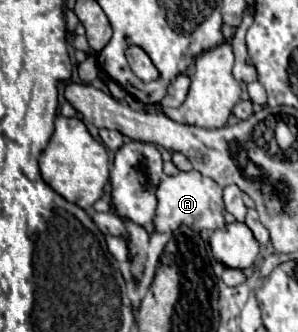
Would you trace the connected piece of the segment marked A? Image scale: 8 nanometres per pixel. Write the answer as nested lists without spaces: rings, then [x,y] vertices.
[[[194,169],[186,171],[186,173],[178,173],[174,177],[162,179],[162,183],[158,185],[156,197],[158,197],[158,209],[156,209],[154,227],[158,231],[178,229],[182,225],[186,225],[196,232],[214,231],[214,229],[224,229],[226,227],[222,187],[216,181],[200,175]]]

